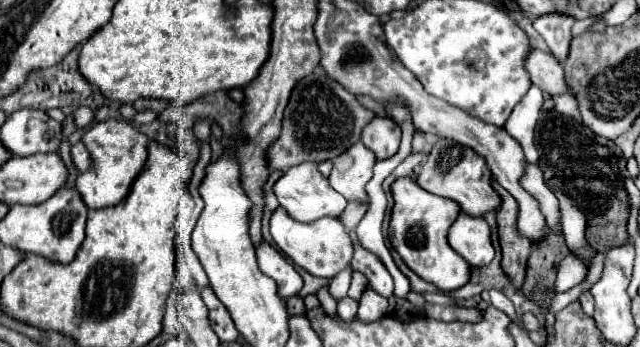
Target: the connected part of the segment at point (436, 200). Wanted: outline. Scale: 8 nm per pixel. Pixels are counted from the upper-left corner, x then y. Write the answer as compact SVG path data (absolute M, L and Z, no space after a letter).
M399 178L393 184L393 198L395 206L389 222L389 242L393 250L417 276L431 282L441 292L447 294L465 286L471 278L471 268L447 242L447 230L461 212L459 204L419 188L413 178Z

